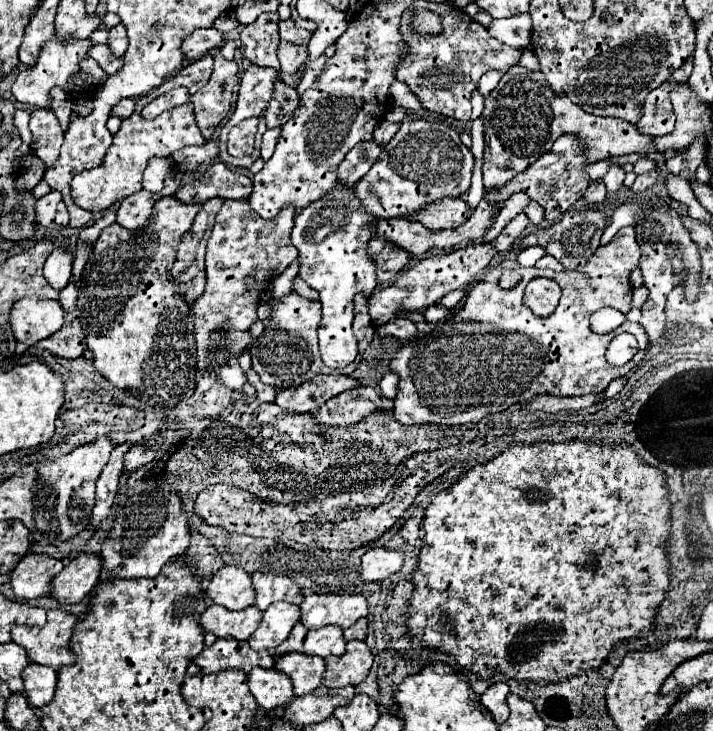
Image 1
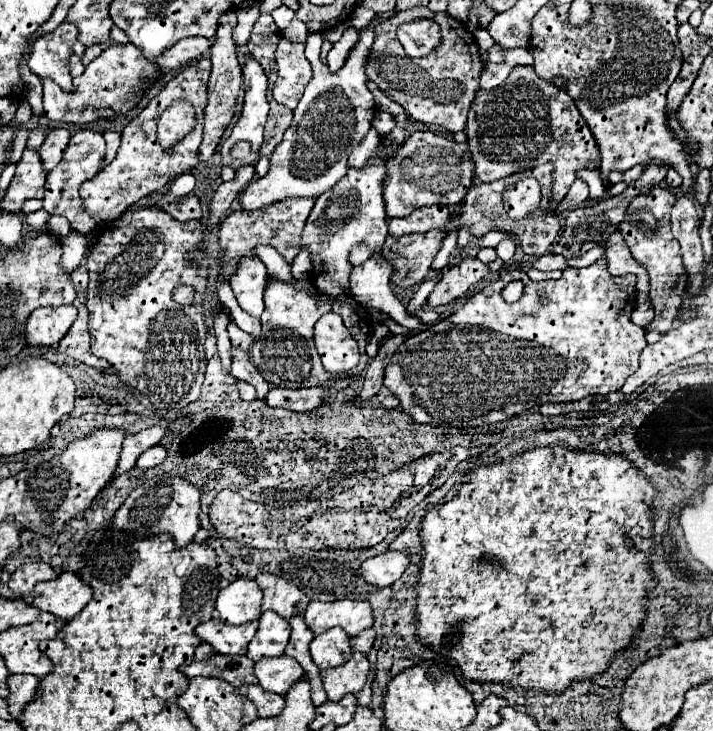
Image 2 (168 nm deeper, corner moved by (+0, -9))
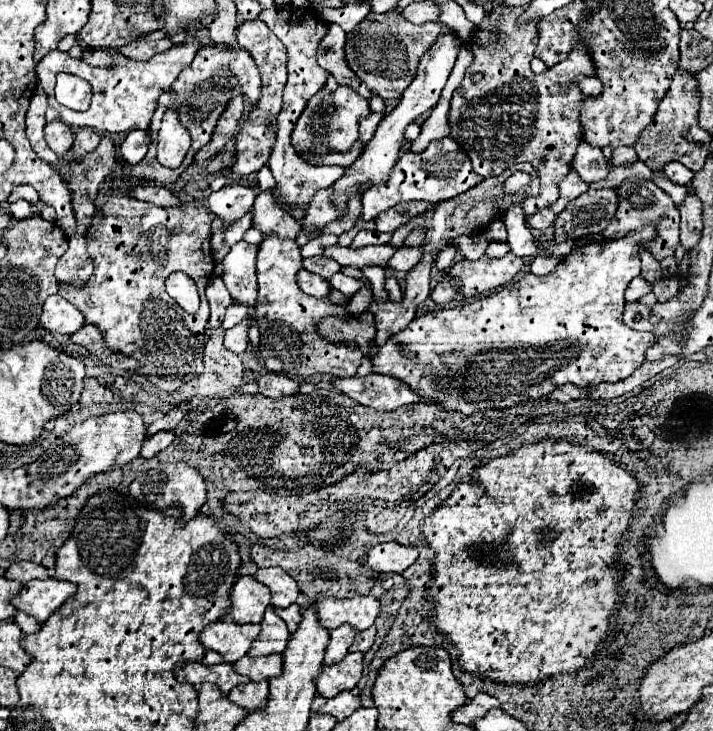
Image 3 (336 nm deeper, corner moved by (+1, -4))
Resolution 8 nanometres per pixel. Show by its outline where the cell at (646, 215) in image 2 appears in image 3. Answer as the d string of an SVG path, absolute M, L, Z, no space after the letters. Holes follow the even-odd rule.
M638 178L624 180L616 188L616 192L618 192L618 210L610 220L610 224L606 226L606 230L600 232L600 236L604 236L606 240L618 240L618 238L624 238L634 228L640 228L644 224L656 224L658 228L662 228L662 242L652 242L648 246L648 252L654 254L656 260L672 256L676 246L680 244L680 238L678 238L680 214L678 214L678 208L674 208L672 198L664 190L660 190L652 180L638 180Z

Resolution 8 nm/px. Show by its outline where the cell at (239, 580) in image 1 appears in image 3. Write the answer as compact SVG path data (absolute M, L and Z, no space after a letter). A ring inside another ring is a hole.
M240 576L230 590L232 610L224 616L226 622L260 624L266 608L270 606L270 590L256 582L252 576Z

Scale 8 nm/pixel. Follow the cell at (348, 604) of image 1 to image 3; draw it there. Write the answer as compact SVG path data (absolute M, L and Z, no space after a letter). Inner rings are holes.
M354 596L348 600L324 598L316 602L320 624L328 630L334 630L342 624L350 624L356 630L366 630L374 624L380 602L374 596Z

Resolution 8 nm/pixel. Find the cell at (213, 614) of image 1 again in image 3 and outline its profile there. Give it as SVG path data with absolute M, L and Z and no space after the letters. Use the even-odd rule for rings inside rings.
M222 620L204 628L200 642L204 644L206 650L214 650L222 654L222 658L232 664L250 650L258 632L260 632L258 624L240 626L240 624Z

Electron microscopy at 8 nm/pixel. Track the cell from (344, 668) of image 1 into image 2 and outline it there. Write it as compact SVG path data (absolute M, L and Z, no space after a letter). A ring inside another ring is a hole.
M353 653L351 659L335 669L323 669L321 679L331 701L339 701L347 693L359 693L367 681L371 663L363 653Z

